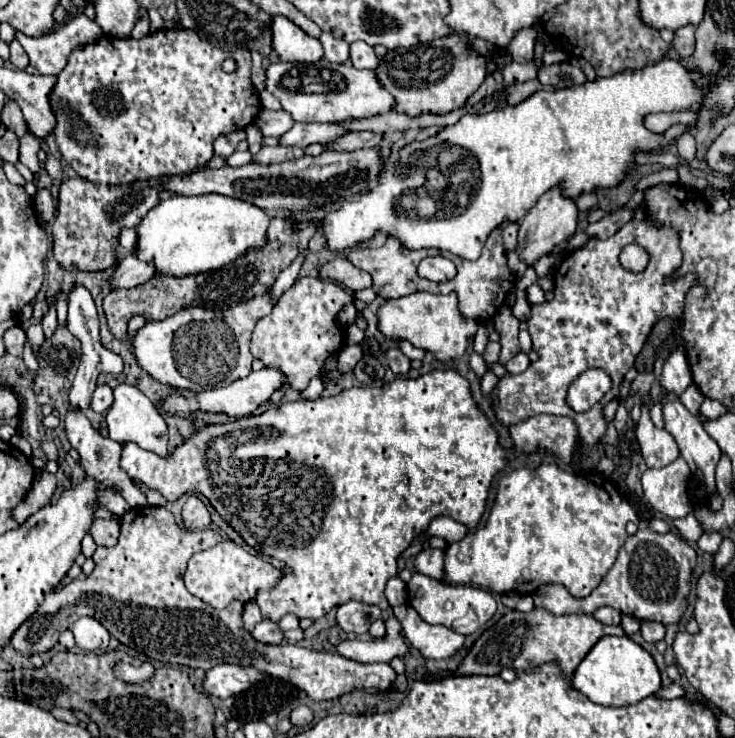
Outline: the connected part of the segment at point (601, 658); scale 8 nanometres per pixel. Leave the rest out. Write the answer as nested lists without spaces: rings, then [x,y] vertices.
[[[603,637],[575,669],[573,687],[589,697],[593,703],[625,707],[655,695],[661,689],[661,673],[653,657],[629,637]]]

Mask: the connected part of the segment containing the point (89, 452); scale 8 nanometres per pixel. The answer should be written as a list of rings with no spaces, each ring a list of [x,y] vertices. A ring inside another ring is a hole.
[[[69,411],[65,417],[65,431],[67,431],[67,439],[73,445],[73,449],[79,453],[79,465],[83,467],[83,471],[101,481],[101,483],[113,483],[113,487],[117,487],[121,491],[121,495],[127,499],[127,503],[147,503],[147,499],[141,499],[141,491],[129,481],[129,477],[121,471],[119,467],[119,459],[121,459],[121,445],[109,437],[103,437],[91,423],[89,419],[81,413],[81,411]]]

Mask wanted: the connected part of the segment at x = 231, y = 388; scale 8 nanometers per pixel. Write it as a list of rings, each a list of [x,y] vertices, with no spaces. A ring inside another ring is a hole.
[[[263,367],[261,371],[251,371],[245,379],[237,379],[235,383],[227,385],[227,387],[221,387],[221,389],[211,389],[211,391],[203,391],[203,393],[191,393],[189,397],[183,395],[173,395],[167,399],[165,403],[165,409],[169,413],[177,413],[177,415],[191,415],[193,411],[197,409],[203,409],[203,411],[215,411],[215,413],[227,413],[231,417],[247,417],[251,415],[261,403],[269,401],[269,397],[281,389],[283,385],[287,383],[287,377],[283,375],[283,371],[279,371],[277,367]]]

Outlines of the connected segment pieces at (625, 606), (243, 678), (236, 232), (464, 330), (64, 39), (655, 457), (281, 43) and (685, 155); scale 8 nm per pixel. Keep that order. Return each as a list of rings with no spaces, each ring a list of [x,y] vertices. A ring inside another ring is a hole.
[[[639,517],[639,531],[629,535],[625,545],[619,549],[615,565],[609,569],[607,577],[599,583],[599,587],[585,599],[573,599],[565,587],[545,585],[533,595],[535,607],[543,607],[555,615],[569,613],[595,613],[599,607],[609,605],[621,613],[633,615],[639,621],[659,621],[663,625],[675,623],[681,619],[687,607],[687,595],[691,589],[689,577],[695,567],[697,555],[695,549],[687,545],[673,531],[661,535],[649,529],[649,523]]]
[[[223,663],[223,665],[217,665],[207,671],[203,685],[209,695],[215,695],[219,699],[227,699],[227,697],[243,693],[251,685],[263,683],[263,681],[265,681],[265,675],[253,667]]]
[[[199,195],[199,197],[171,197],[161,201],[153,211],[149,211],[143,221],[137,227],[139,233],[139,245],[137,245],[137,257],[141,261],[155,263],[159,275],[195,275],[205,271],[215,271],[225,267],[227,263],[247,255],[249,251],[263,249],[267,239],[267,227],[269,227],[271,215],[263,211],[261,207],[235,199],[225,195]]]
[[[417,291],[399,299],[385,301],[377,311],[379,331],[385,339],[409,341],[413,347],[433,353],[441,361],[449,361],[461,357],[469,343],[469,337],[475,335],[477,323],[465,321],[457,309],[457,295],[433,295],[425,291]]]
[[[85,15],[75,17],[67,25],[61,25],[55,31],[45,33],[37,39],[17,31],[17,41],[23,45],[31,59],[31,65],[41,75],[59,75],[65,69],[69,55],[77,47],[95,43],[101,37],[103,29]]]
[[[641,407],[641,419],[637,425],[637,443],[647,467],[665,467],[679,457],[679,447],[671,433],[657,429],[649,419],[649,407]]]
[[[273,17],[273,49],[287,63],[317,63],[323,57],[319,39],[305,35],[285,17]]]
[[[683,133],[677,141],[675,141],[677,149],[679,149],[679,157],[683,161],[693,161],[695,159],[695,141],[693,141],[693,135],[691,133]]]

